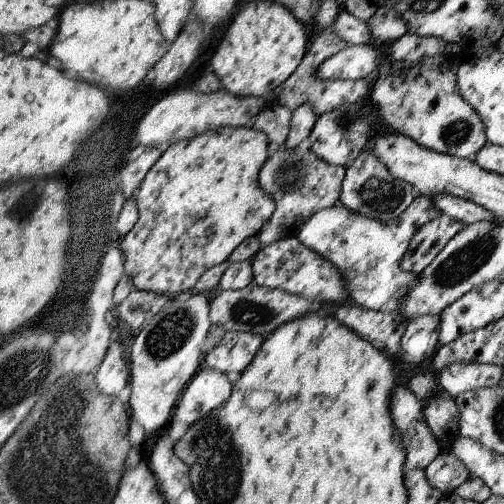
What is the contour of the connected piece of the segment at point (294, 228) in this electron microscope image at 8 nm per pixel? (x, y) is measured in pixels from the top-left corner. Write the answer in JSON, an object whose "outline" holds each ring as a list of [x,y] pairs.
{"outline":[[[310,140],[297,148],[286,147],[285,150],[278,150],[268,156],[267,164],[264,164],[259,173],[259,184],[267,192],[267,196],[274,199],[275,213],[258,235],[261,246],[266,247],[289,237],[297,238],[304,224],[316,215],[316,212],[339,203],[346,173],[346,166],[328,164],[323,157],[316,156]]]}

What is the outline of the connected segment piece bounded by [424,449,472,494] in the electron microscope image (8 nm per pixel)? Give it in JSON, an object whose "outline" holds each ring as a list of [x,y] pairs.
{"outline":[[[449,449],[443,450],[424,472],[432,488],[438,489],[442,494],[453,493],[472,477],[466,466]]]}

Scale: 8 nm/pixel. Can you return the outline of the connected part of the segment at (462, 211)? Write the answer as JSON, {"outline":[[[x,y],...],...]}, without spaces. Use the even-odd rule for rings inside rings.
{"outline":[[[436,194],[436,196],[432,196],[432,200],[441,213],[455,217],[462,221],[464,225],[494,219],[493,212],[488,212],[486,208],[482,208],[474,202],[454,197],[452,194]]]}

